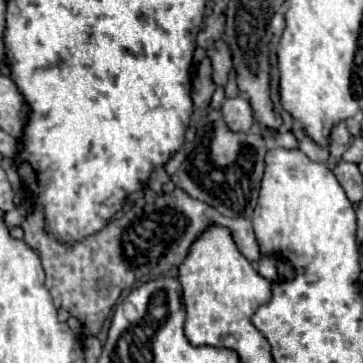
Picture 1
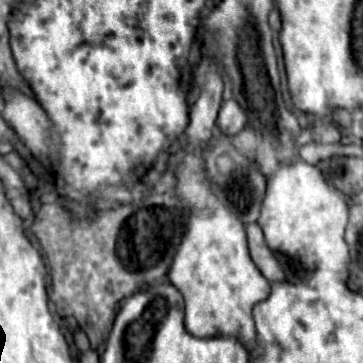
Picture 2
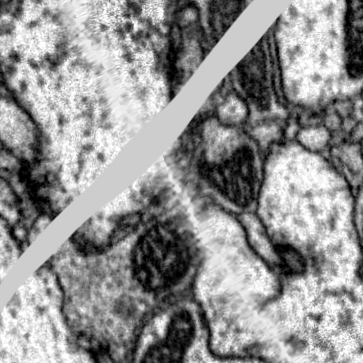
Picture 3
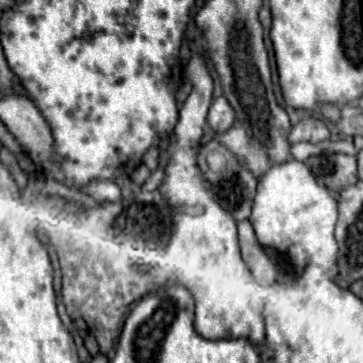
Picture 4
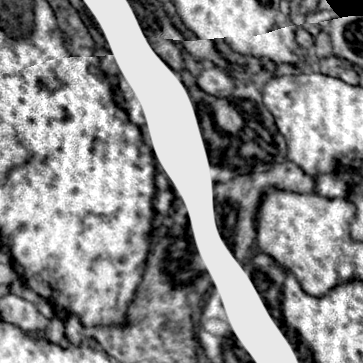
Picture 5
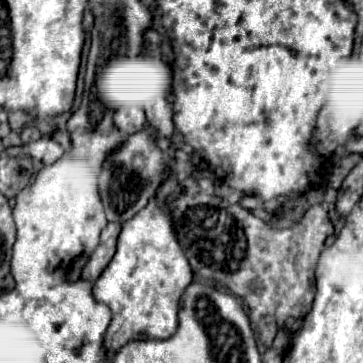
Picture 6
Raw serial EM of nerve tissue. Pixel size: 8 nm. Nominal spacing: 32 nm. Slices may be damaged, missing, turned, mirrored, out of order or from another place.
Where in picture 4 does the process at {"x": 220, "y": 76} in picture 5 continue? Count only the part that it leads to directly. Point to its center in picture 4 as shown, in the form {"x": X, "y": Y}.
{"x": 221, "y": 117}

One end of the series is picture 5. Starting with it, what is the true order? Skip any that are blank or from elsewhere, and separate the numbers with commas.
5, 1, 3, 6, 2, 4

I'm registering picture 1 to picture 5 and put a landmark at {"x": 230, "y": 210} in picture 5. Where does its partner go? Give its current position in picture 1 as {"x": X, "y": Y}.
{"x": 181, "y": 224}

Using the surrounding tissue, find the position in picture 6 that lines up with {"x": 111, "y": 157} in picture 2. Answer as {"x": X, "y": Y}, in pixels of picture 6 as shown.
{"x": 251, "y": 157}

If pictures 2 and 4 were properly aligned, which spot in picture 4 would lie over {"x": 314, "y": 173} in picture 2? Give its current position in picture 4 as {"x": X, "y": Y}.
{"x": 304, "y": 170}

